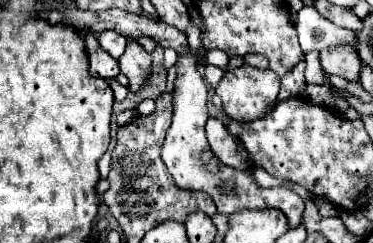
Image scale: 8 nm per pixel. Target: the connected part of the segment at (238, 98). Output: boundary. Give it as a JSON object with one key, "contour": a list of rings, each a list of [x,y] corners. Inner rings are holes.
{"contour":[[[242,65],[238,69],[224,73],[220,83],[216,85],[216,95],[222,99],[224,113],[230,119],[260,119],[260,115],[266,115],[276,105],[278,91],[280,77],[272,69],[262,71],[250,65]]]}

